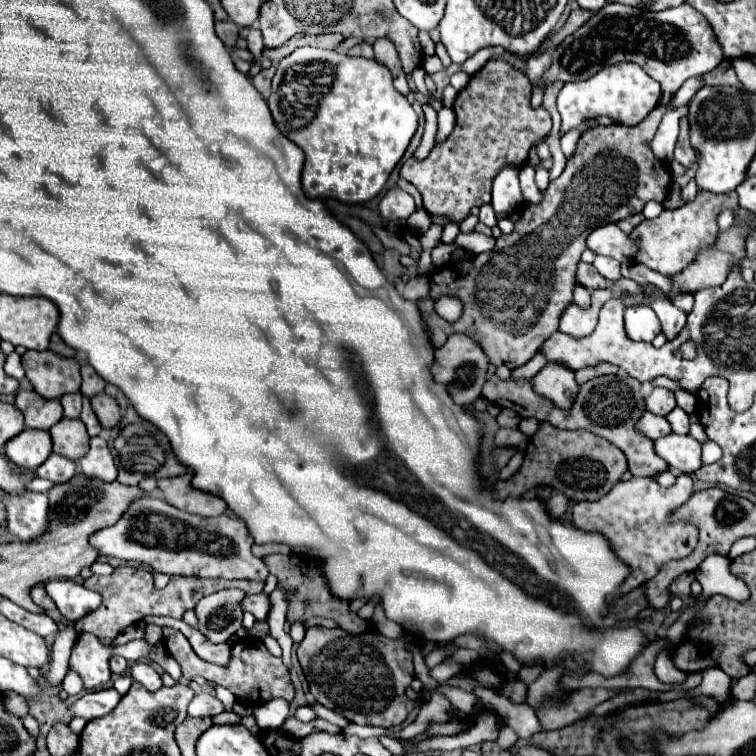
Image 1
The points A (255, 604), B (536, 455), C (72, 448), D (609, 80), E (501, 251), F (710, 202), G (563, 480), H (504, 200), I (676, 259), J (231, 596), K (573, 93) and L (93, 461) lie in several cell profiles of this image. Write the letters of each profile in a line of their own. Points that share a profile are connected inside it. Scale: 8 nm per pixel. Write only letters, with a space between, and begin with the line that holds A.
A
B G
C
D K
E
F I
H
J
L

